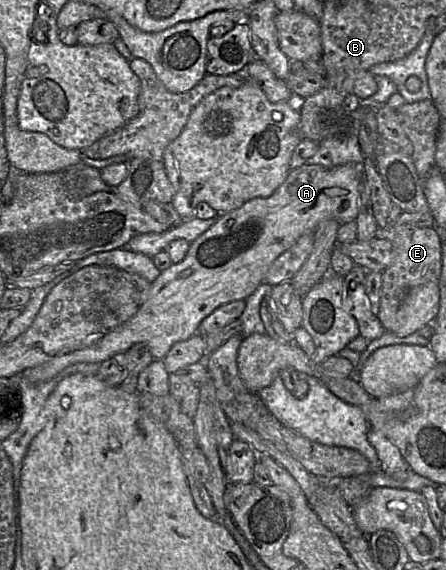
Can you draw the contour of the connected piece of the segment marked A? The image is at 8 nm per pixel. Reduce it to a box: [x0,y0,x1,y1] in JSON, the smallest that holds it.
[20,163,362,384]

